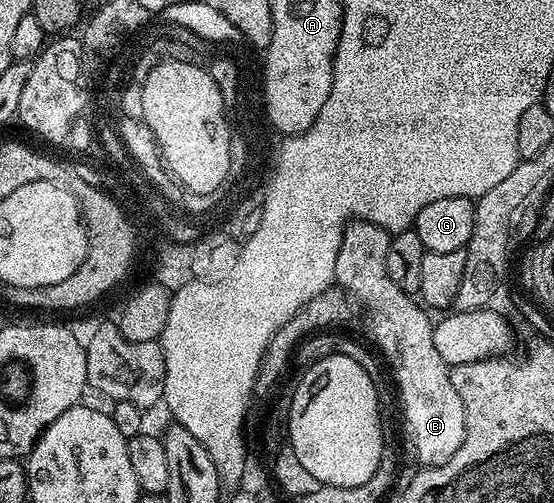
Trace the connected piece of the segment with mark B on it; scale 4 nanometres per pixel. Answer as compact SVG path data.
M353 219L344 228L336 258L335 282L355 302L357 299L372 318L368 331L376 342L375 350L384 354L383 362L392 366L400 403L404 406L404 427L421 464L441 467L458 453L464 440L464 406L458 393L454 393L449 364L444 363L442 353L434 349L434 323L428 320L429 312L413 296L398 289L398 285L390 281L390 273L386 273L386 249L390 249L391 240L392 235L386 229L365 219Z

